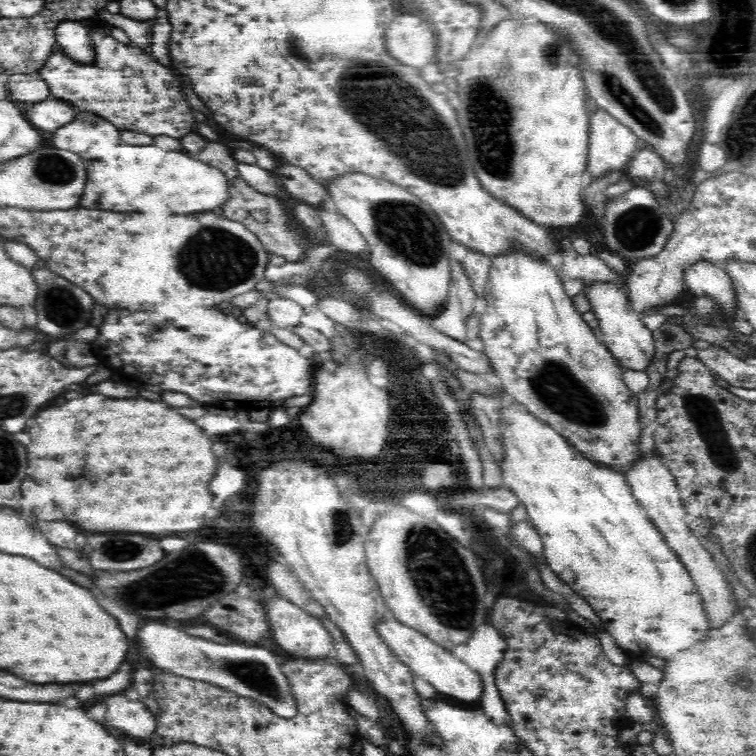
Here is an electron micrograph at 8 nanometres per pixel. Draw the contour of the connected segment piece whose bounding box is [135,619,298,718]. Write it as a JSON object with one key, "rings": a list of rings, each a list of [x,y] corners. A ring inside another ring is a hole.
{"rings":[[[147,619],[143,620],[142,628],[136,630],[135,636],[140,640],[146,665],[152,666],[155,671],[170,671],[194,681],[210,682],[234,694],[253,698],[282,718],[294,718],[298,714],[296,697],[292,695],[288,677],[280,666],[281,654],[274,654],[266,646],[236,640],[231,640],[228,644],[216,643],[187,634],[175,623],[162,624],[160,621]]]}

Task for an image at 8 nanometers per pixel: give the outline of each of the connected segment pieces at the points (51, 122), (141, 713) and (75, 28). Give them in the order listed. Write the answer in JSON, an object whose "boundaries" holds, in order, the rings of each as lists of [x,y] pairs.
{"boundaries":[[[[48,98],[38,104],[32,104],[32,108],[28,108],[26,112],[23,110],[23,113],[36,128],[52,132],[74,120],[76,108],[67,101]]],[[[126,695],[107,696],[106,722],[110,730],[144,740],[156,728],[156,719],[143,703],[143,699],[128,700]]],[[[66,20],[56,25],[56,42],[57,46],[63,50],[66,56],[74,60],[74,63],[82,65],[91,64],[95,62],[94,59],[94,41],[90,35],[90,25],[76,20]]]]}

